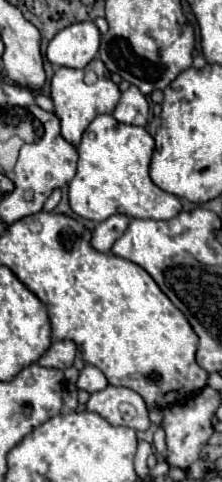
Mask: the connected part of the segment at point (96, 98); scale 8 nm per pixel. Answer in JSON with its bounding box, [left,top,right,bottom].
[51,59,121,145]

